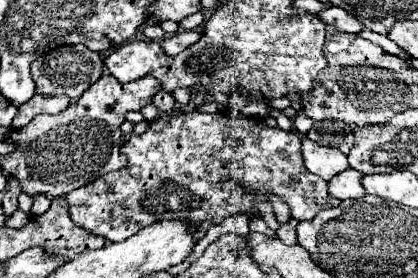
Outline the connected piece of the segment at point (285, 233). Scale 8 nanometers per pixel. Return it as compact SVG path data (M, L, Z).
M286 223L286 225L280 225L280 229L276 231L278 239L282 239L286 245L296 245L296 227L294 223Z

